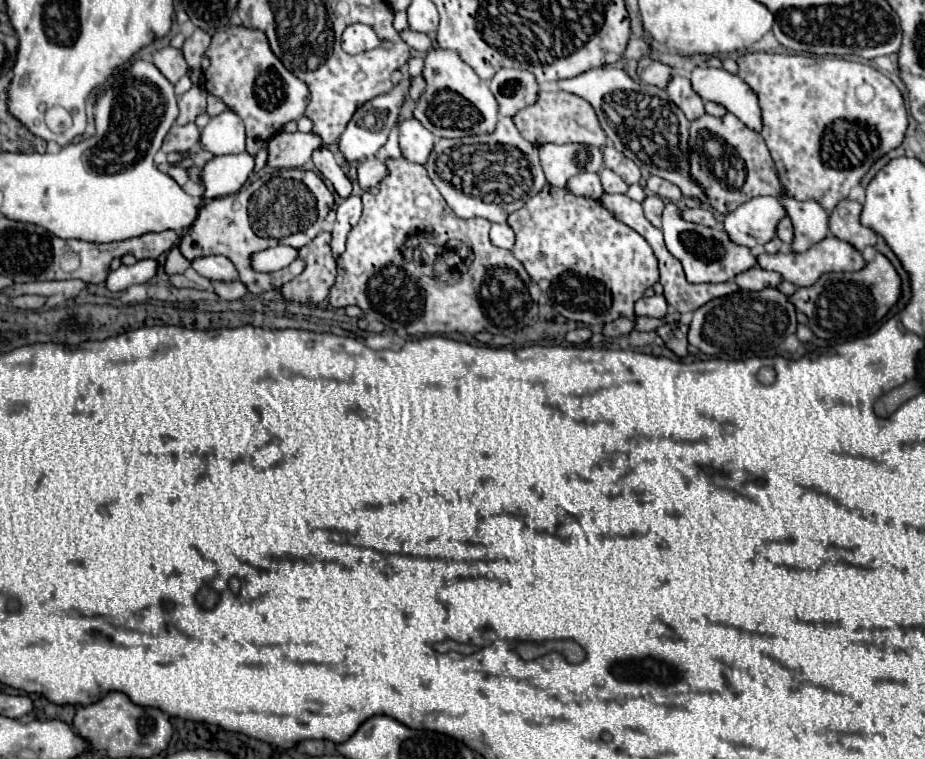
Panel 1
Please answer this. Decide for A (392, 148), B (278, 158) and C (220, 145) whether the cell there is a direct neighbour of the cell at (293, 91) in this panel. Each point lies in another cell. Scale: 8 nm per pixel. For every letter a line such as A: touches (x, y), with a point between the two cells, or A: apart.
A: apart
B: touches (274, 135)
C: touches (241, 121)

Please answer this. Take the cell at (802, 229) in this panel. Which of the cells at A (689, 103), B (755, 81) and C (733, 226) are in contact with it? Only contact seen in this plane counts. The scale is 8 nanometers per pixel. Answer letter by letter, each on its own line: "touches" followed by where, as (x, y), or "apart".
A: apart
B: touches (806, 200)
C: touches (783, 206)

